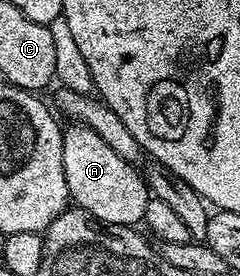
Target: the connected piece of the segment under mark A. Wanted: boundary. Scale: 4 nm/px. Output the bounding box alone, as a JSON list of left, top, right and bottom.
[62,123,152,226]

